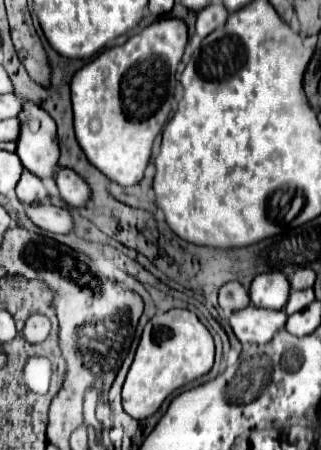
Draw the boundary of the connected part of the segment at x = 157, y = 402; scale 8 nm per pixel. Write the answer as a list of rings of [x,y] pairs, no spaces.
[[[175,308],[163,314],[155,314],[143,330],[135,360],[123,384],[125,412],[135,420],[145,420],[153,416],[169,394],[207,374],[213,366],[213,356],[213,336],[193,312]]]

